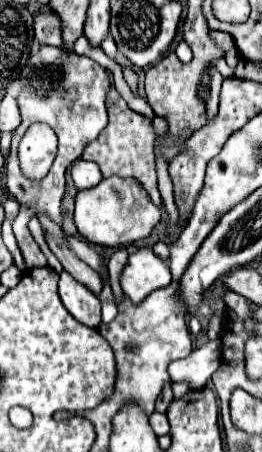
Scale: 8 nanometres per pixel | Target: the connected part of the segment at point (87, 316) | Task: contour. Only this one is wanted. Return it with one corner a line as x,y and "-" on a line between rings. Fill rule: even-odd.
66,271
60,273
58,293
60,293
60,299
62,299
64,307
68,309
68,313
76,321
80,321
88,327
98,327
100,325
100,321
102,321
100,299

